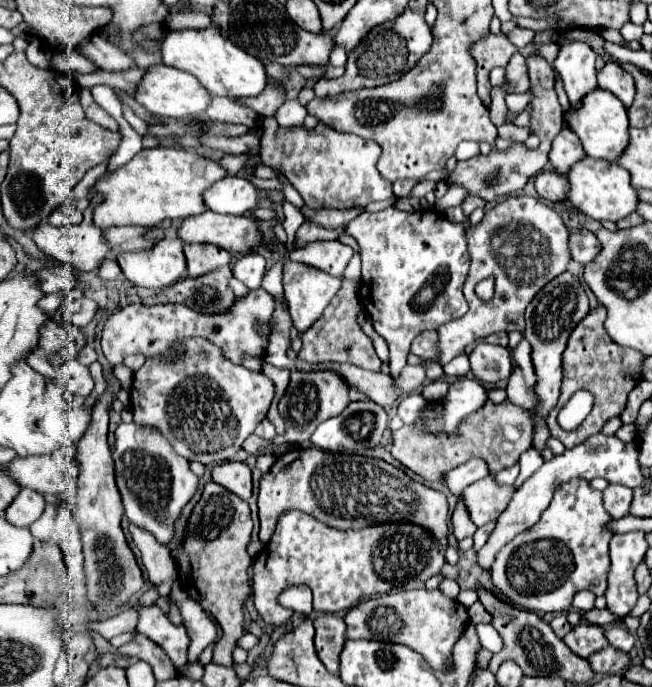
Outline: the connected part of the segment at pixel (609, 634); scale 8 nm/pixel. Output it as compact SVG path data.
M622 626L606 628L606 638L610 640L610 644L614 648L620 648L624 652L630 652L632 646L634 646L634 636L626 628L622 628Z

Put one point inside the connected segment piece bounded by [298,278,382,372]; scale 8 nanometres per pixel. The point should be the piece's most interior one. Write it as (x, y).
(337, 336)

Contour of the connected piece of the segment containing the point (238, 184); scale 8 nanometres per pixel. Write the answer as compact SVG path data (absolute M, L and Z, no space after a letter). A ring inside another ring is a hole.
M226 176L218 180L208 192L204 192L204 202L212 212L218 214L246 214L252 212L258 204L256 186L238 176Z

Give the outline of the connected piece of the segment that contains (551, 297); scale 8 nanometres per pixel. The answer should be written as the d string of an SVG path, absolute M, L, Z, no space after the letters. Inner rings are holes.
M564 272L550 280L548 286L544 286L528 304L526 308L526 330L524 338L532 346L532 360L538 376L536 394L540 400L540 414L548 416L552 406L556 404L560 396L560 382L562 382L562 352L566 348L568 336L574 330L574 322L578 324L588 314L588 296L584 286L578 278L574 278L570 272Z

